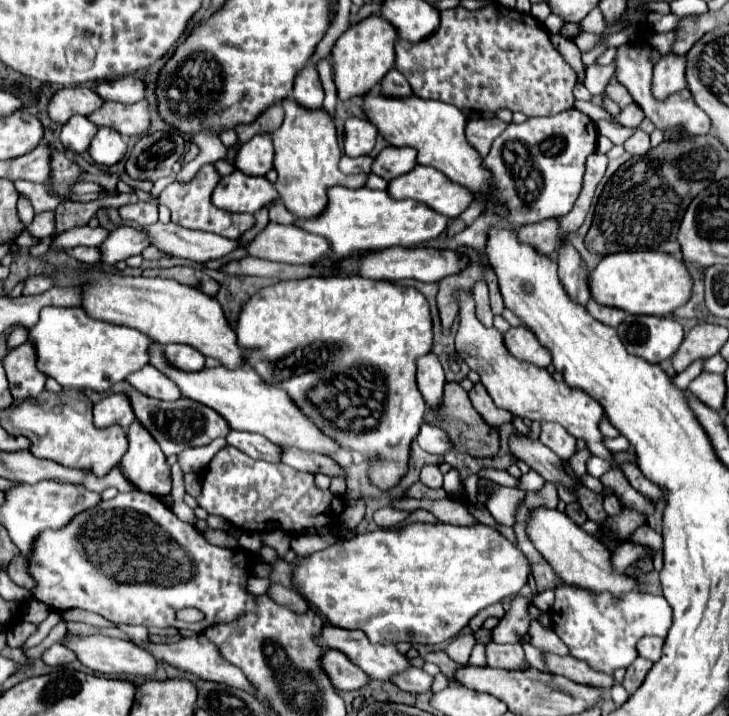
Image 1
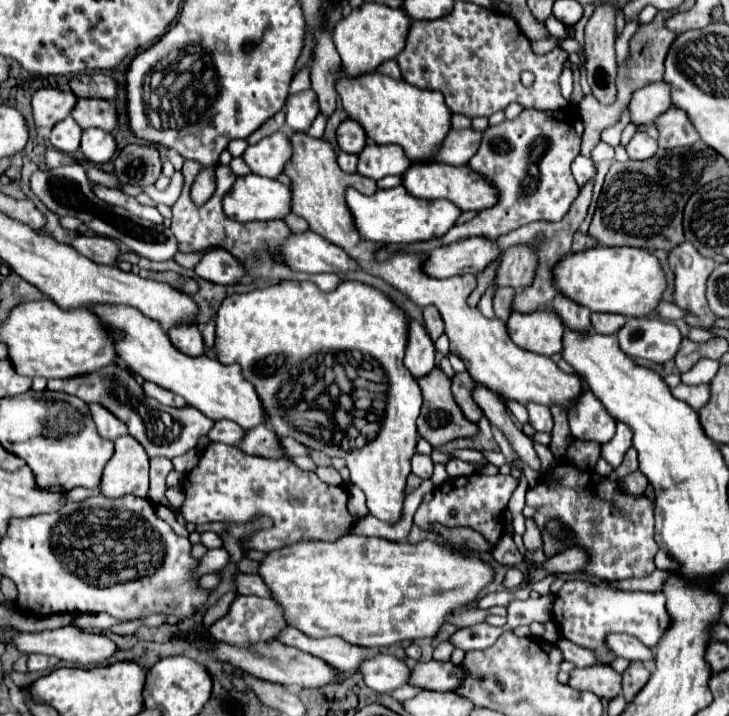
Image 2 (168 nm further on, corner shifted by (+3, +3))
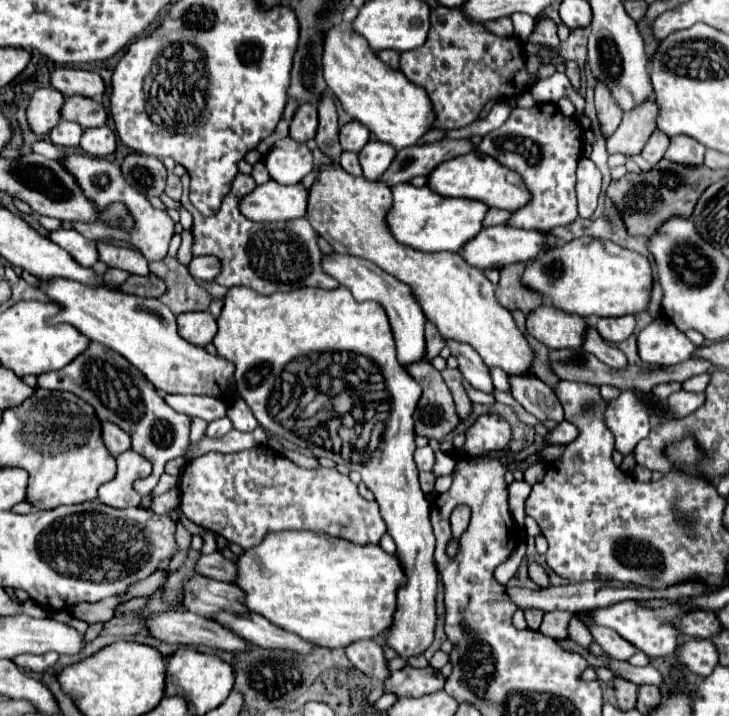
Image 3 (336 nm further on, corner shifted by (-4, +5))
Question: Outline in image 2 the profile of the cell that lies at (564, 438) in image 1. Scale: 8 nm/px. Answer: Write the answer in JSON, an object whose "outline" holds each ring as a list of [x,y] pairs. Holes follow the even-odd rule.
{"outline":[[[526,402],[526,410],[528,410],[528,422],[534,430],[538,432],[550,432],[552,430],[552,414],[544,404],[538,402]]]}

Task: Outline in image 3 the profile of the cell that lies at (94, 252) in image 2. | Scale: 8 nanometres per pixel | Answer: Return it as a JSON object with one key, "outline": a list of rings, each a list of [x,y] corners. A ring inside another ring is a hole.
{"outline":[[[57,230],[51,232],[49,238],[63,246],[81,266],[93,266],[95,262],[99,262],[99,252],[97,252],[97,244],[93,240],[85,240],[85,236],[81,236],[77,230]]]}

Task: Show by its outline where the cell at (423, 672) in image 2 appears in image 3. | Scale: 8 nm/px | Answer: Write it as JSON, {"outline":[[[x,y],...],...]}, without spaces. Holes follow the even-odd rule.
{"outline":[[[405,666],[403,670],[393,672],[385,682],[387,692],[393,692],[397,696],[425,696],[443,690],[443,686],[445,678],[431,666],[427,668]]]}

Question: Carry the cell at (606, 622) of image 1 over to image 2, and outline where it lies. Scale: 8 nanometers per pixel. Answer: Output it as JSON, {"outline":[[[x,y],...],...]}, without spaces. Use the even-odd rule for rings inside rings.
{"outline":[[[570,580],[562,586],[554,602],[554,620],[560,626],[564,638],[572,640],[578,646],[594,648],[594,652],[598,652],[598,656],[602,656],[602,660],[606,662],[612,662],[614,654],[606,652],[602,636],[610,632],[624,632],[636,636],[644,646],[656,648],[672,622],[666,610],[666,596],[662,592],[622,592],[584,580]]]}

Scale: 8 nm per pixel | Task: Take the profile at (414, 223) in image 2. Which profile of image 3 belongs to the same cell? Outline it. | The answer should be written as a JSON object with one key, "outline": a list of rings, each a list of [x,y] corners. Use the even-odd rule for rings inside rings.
{"outline":[[[411,184],[393,186],[393,206],[387,210],[385,220],[391,234],[417,250],[423,252],[439,252],[451,250],[459,252],[461,246],[479,234],[481,220],[487,212],[487,206],[479,200],[469,198],[445,198],[431,192],[427,186],[417,188]]]}

